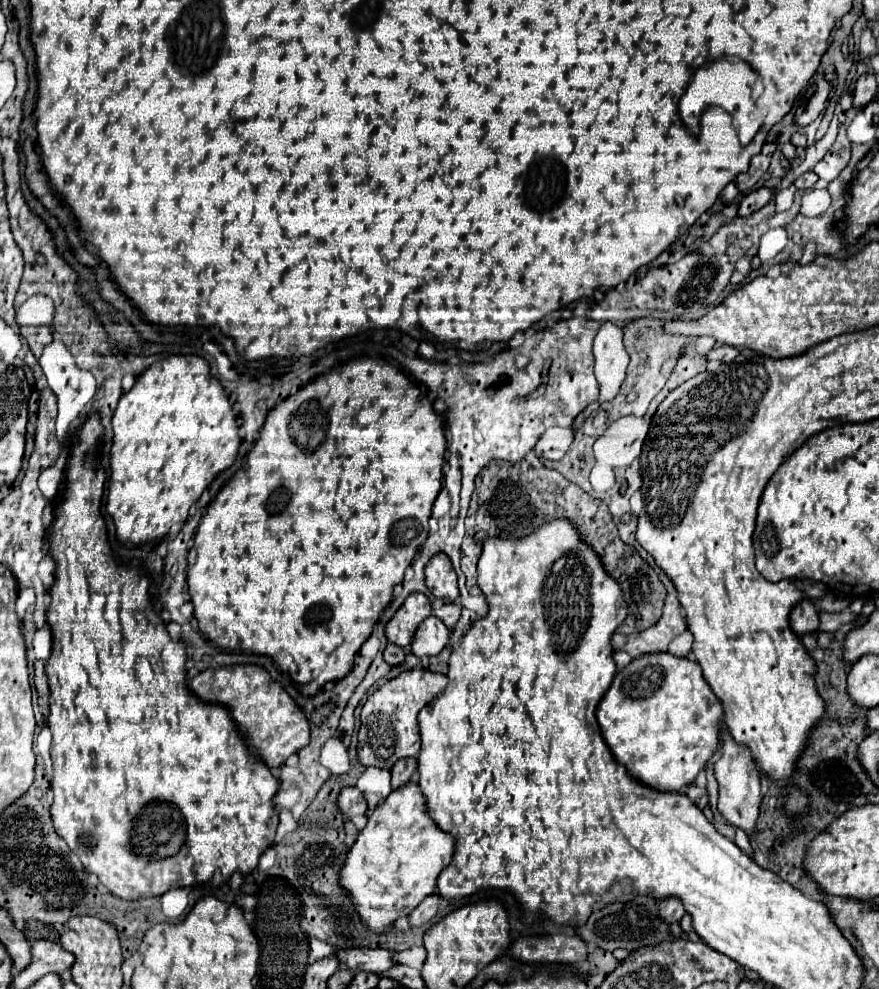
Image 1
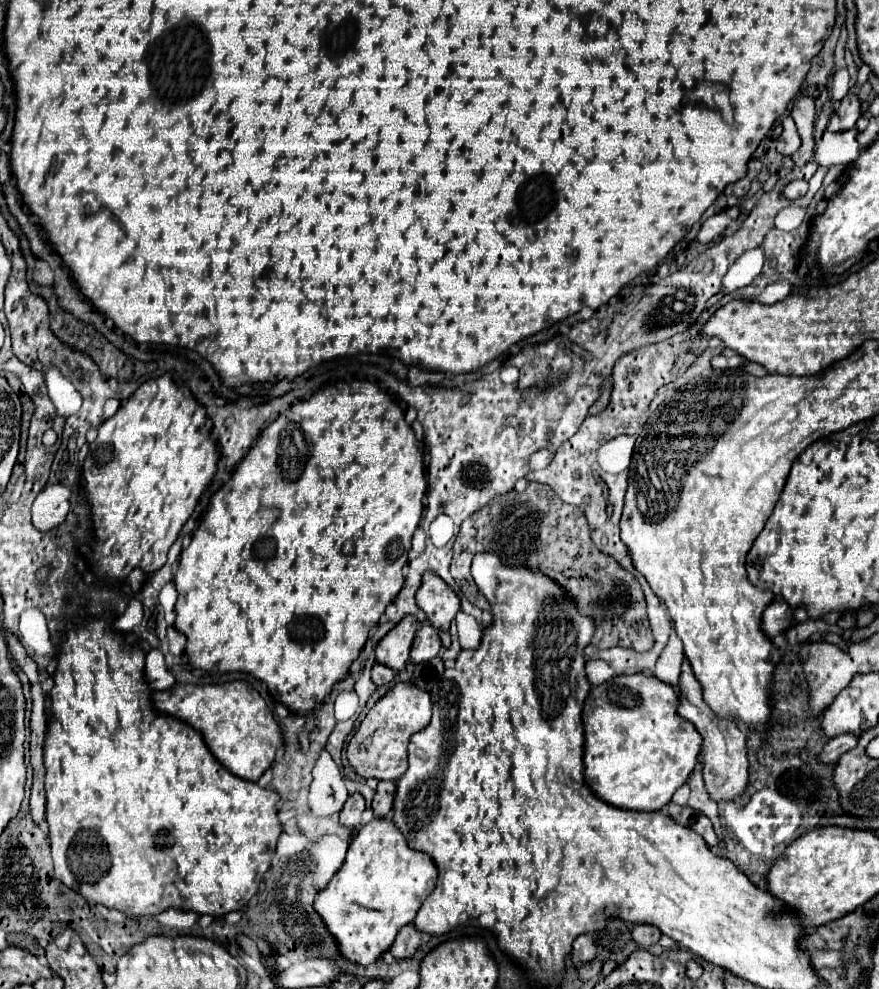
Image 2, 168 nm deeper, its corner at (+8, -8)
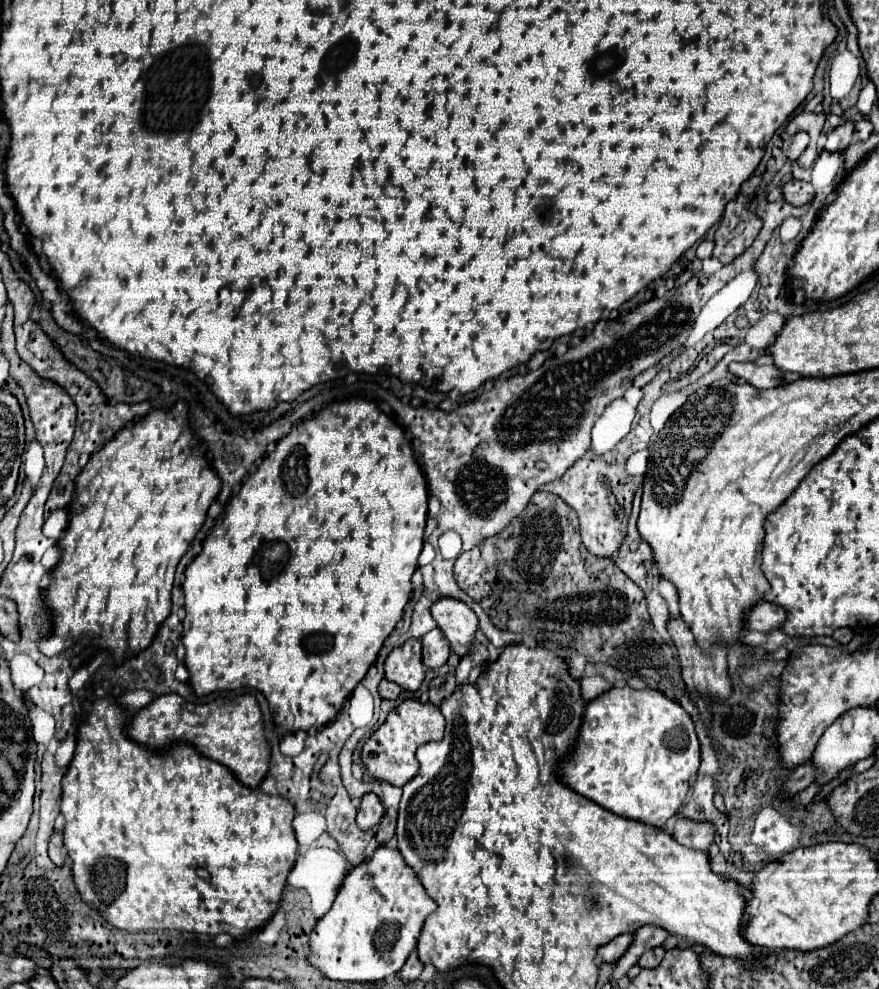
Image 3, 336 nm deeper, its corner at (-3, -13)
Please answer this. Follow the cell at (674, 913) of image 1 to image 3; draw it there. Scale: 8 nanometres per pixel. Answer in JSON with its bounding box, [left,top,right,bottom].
[638,947,664,969]

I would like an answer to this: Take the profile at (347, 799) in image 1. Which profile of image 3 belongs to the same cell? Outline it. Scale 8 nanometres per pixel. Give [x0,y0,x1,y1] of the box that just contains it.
[356,793,384,829]

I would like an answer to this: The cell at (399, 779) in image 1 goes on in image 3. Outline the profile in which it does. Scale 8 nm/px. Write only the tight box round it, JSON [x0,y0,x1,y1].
[376,807,396,845]

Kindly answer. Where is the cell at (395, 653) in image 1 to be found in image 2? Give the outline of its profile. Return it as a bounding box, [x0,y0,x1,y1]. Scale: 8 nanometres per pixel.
[371,664,395,686]

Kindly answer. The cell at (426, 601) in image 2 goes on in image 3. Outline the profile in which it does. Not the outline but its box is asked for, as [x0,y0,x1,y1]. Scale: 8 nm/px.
[432,597,478,657]

